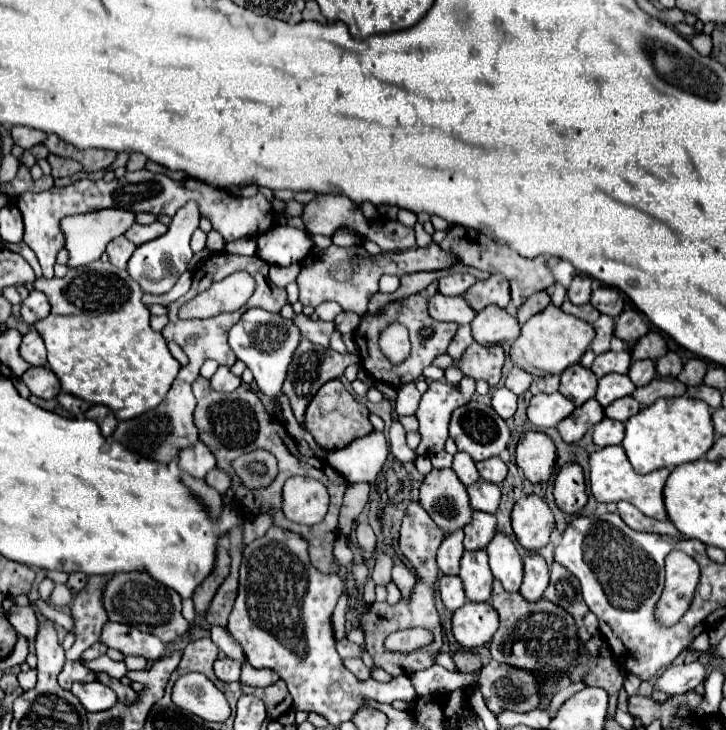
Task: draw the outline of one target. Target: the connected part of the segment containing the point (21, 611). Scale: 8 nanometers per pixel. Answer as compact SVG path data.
M11 606L9 614L7 614L7 620L29 642L35 640L35 632L39 628L39 620L37 620L35 610L31 606Z

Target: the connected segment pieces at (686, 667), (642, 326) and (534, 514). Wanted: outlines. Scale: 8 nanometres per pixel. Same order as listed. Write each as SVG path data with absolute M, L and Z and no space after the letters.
M693 660L691 664L679 664L679 666L673 664L663 672L655 688L667 692L669 696L685 694L689 690L695 690L699 684L703 684L705 676L707 676L707 668L699 660Z
M627 308L621 312L621 316L617 318L617 324L615 324L615 336L621 338L623 342L637 342L641 336L645 336L649 332L649 324L643 320L643 316L633 310L633 308Z
M531 494L519 500L519 504L515 504L511 512L511 526L517 542L525 550L537 552L539 548L547 546L549 536L555 528L555 518L547 502L537 494Z

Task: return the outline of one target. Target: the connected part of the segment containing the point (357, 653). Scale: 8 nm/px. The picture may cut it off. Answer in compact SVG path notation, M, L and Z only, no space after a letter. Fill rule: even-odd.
M347 638L341 640L341 642L337 642L337 652L339 652L339 656L341 656L343 660L345 660L345 658L361 658L361 656L363 656L361 646L349 642Z

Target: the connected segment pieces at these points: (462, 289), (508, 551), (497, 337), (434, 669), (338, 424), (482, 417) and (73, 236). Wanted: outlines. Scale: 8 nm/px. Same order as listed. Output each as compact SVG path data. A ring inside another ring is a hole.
M451 274L439 280L439 292L443 296L463 296L469 286L477 282L475 276L471 274Z
M497 532L487 546L487 554L491 572L501 580L503 588L507 588L507 592L519 592L523 580L523 560L515 544L507 536L503 536L503 532Z
M487 306L477 312L471 322L473 338L483 346L513 342L519 336L519 322L507 310L499 306Z
M433 664L427 670L415 672L411 676L411 682L415 684L415 688L417 688L419 694L429 694L429 692L435 692L439 688L445 688L445 690L453 692L453 690L459 690L459 688L475 686L477 680L479 680L477 676L479 676L477 672L471 672L471 674L453 674L453 672L445 670L443 666Z
M329 380L325 386L321 386L321 390L315 394L315 398L307 408L305 424L311 436L315 438L315 442L319 442L323 450L345 448L355 438L361 438L373 432L373 426L369 422L369 410L347 392L341 380Z
M467 402L453 412L451 424L449 424L449 436L455 440L459 452L471 454L475 462L487 460L491 456L499 456L499 452L511 440L511 432L503 422L503 418L491 406L479 404L479 402Z
M107 208L107 210L93 210L87 214L73 214L61 220L61 228L65 234L65 248L69 252L69 268L77 268L83 264L91 264L95 260L101 258L101 254L105 252L107 244L121 236L131 224L135 222L135 214L133 212L125 212L125 210L117 210L117 208Z

